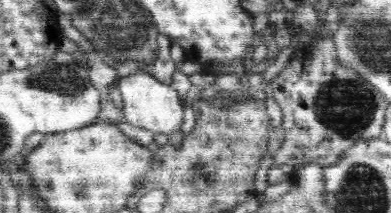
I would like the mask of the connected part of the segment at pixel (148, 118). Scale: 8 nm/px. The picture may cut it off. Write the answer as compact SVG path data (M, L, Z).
M137 71L118 78L115 87L122 96L122 110L130 125L148 129L153 134L171 134L181 129L184 115L182 97L172 85L156 80L151 73Z

